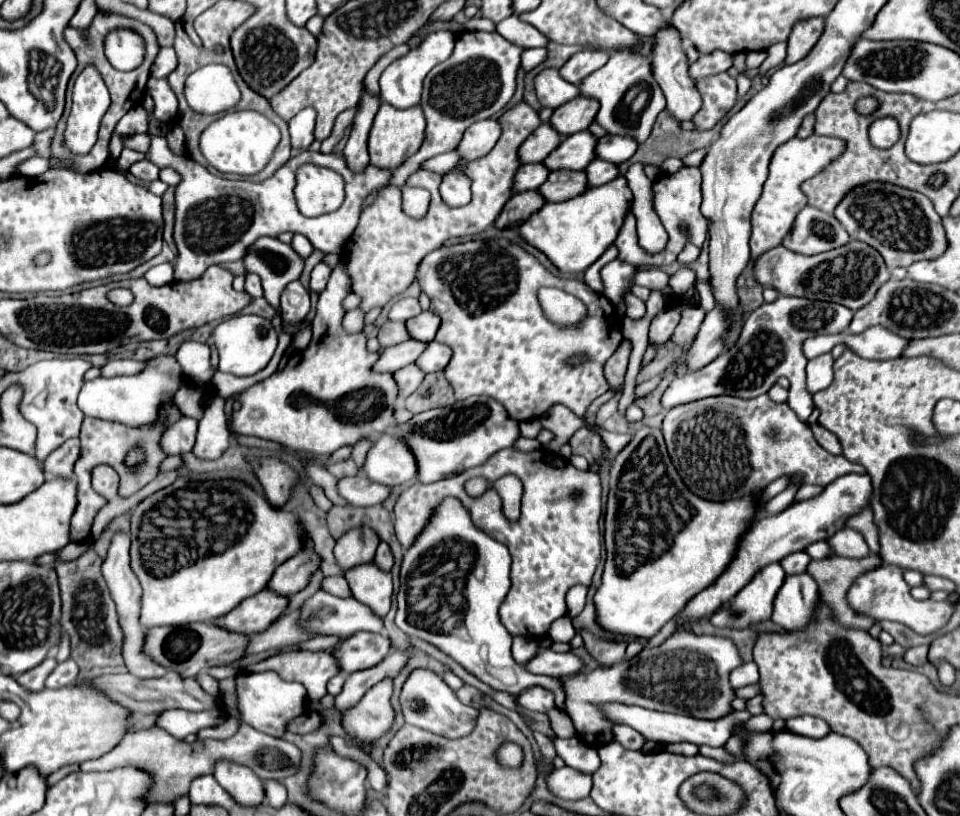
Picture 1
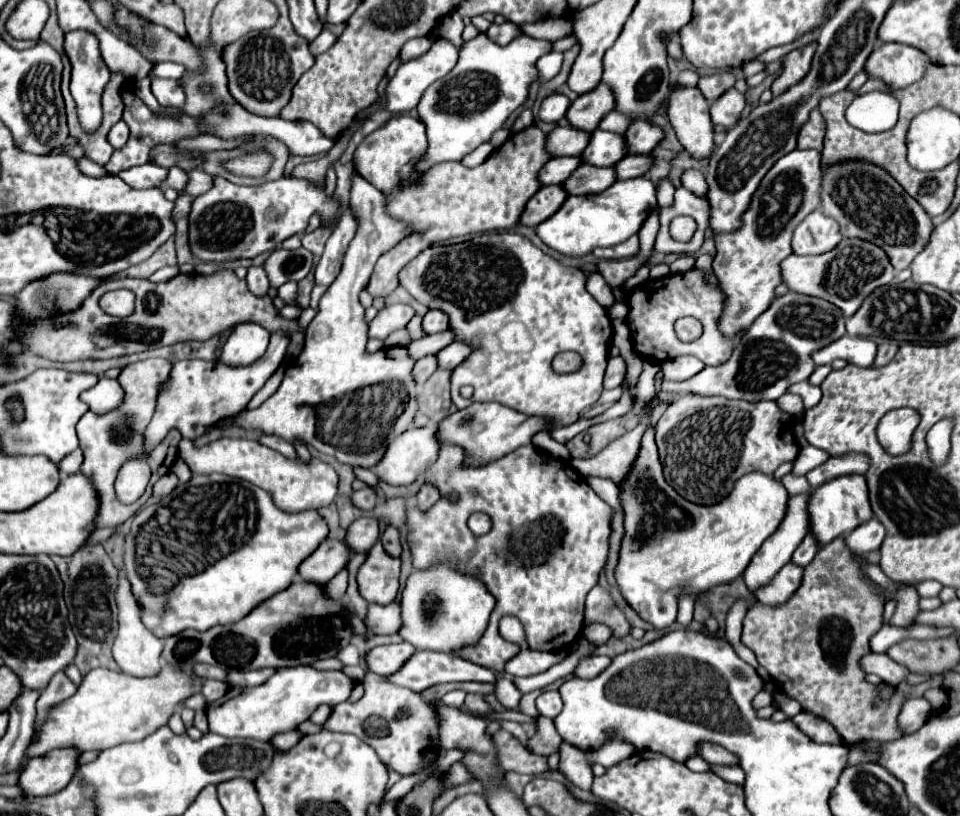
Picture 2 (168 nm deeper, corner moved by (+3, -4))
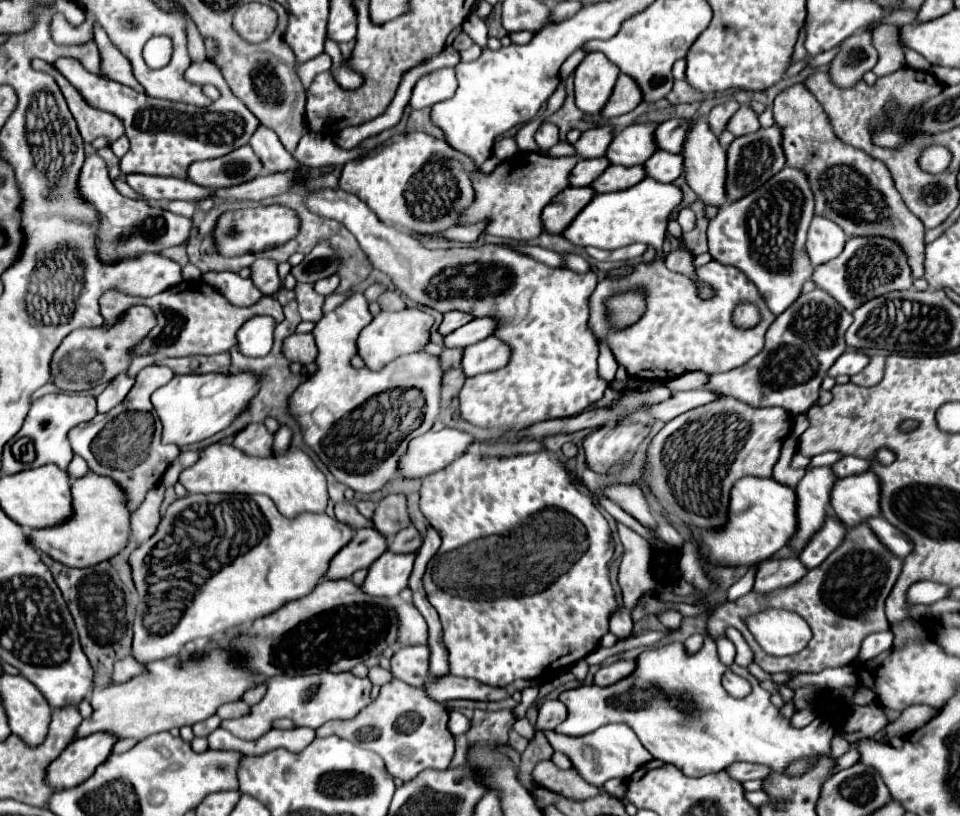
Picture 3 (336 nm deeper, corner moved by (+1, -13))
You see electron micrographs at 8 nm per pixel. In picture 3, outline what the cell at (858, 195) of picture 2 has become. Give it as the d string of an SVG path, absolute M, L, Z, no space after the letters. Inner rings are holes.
M792 85L774 99L774 121L782 131L782 149L786 155L786 167L798 167L806 171L810 189L814 191L816 215L826 217L842 227L848 237L858 235L882 235L896 239L908 255L908 263L914 279L924 277L924 225L914 217L900 193L896 191L892 177L880 161L872 159L860 149L842 143L814 95L802 87Z

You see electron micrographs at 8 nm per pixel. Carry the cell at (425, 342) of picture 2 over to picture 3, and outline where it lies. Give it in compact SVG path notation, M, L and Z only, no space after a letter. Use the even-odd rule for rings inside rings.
M480 317L480 319L466 323L464 327L452 331L450 335L446 335L444 343L446 343L446 347L468 347L472 343L478 343L478 341L494 335L496 327L498 327L498 319Z

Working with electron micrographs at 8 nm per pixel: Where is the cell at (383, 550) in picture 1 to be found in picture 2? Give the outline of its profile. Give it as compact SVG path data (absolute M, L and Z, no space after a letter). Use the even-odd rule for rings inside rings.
M386 528L384 534L380 536L380 542L382 542L384 550L388 552L388 556L392 556L392 558L400 556L402 546L400 546L400 538L398 538L398 530L396 528Z

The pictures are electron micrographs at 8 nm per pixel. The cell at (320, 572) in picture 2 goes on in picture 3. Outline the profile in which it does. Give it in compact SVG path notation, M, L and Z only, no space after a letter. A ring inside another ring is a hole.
M374 527L356 529L352 541L334 557L326 573L328 579L350 579L354 571L368 569L388 551L388 539Z

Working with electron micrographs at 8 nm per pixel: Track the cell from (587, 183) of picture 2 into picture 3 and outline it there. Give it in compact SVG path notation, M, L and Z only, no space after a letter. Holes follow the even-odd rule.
M610 165L590 187L596 193L610 193L610 191L624 191L634 187L646 177L646 171L642 171L642 165L638 167L622 167L622 165Z

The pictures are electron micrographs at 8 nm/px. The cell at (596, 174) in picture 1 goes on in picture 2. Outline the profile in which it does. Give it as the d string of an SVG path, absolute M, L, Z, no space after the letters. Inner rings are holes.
M624 156L616 166L612 166L618 180L628 180L642 176L650 168L650 156Z

